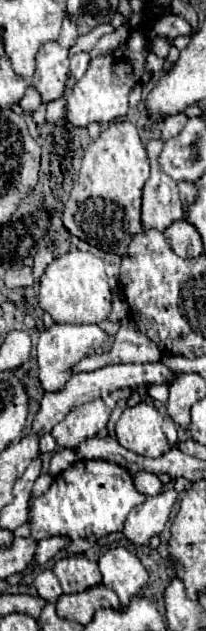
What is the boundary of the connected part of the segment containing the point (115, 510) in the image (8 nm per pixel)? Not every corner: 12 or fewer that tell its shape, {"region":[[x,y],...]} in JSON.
{"region":[[80,460],[30,510],[30,538],[98,540],[146,500],[130,472]]}

